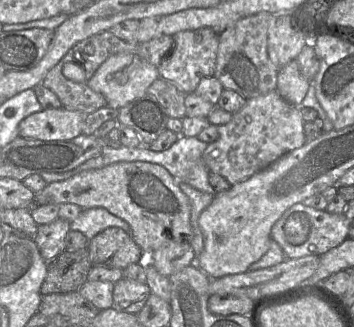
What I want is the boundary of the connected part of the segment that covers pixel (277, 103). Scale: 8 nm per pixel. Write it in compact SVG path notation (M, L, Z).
M275 90L265 95L246 100L243 108L232 115L231 120L217 127L219 137L208 144L202 158L209 172L224 177L232 186L243 182L254 174L264 170L286 153L302 147L306 143L304 121L300 108L283 99Z

